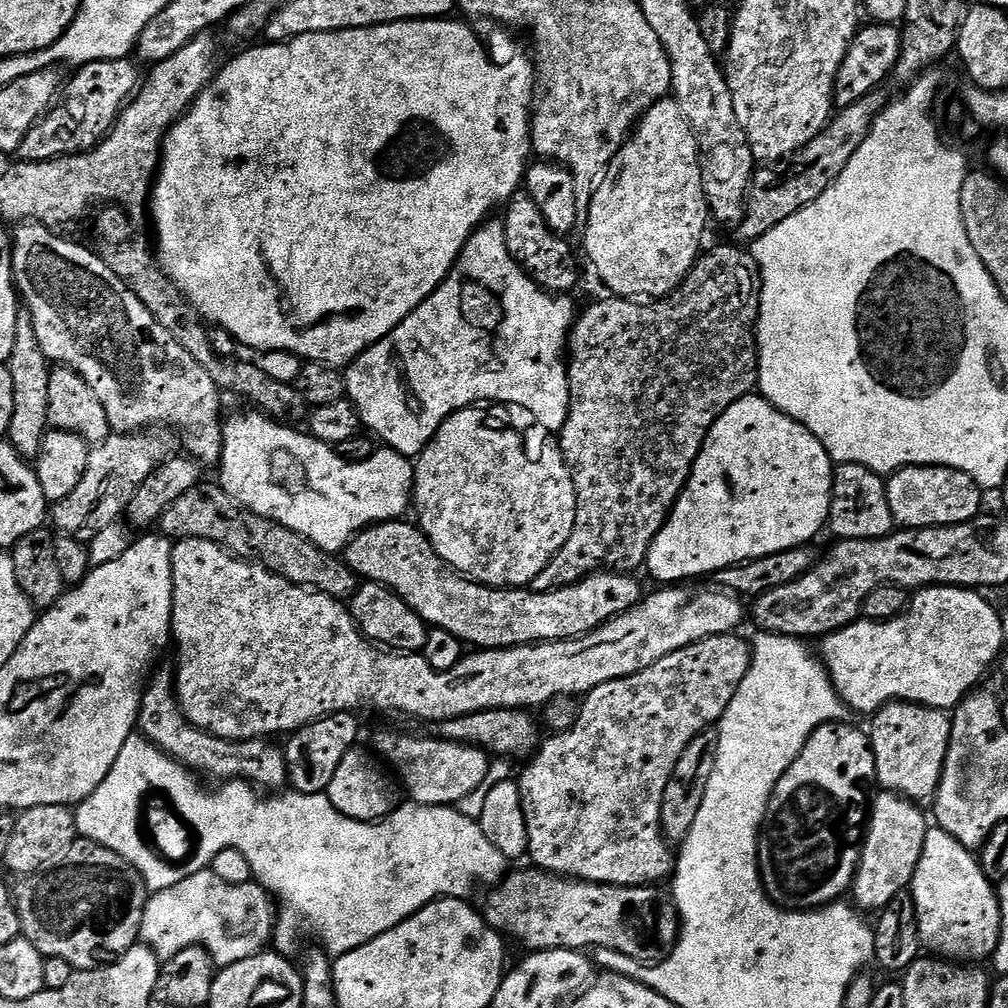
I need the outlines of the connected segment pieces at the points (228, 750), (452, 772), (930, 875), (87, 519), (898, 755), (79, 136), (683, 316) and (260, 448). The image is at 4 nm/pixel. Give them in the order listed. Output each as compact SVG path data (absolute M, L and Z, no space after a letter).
M160 672L154 676L145 687L144 695L140 697L138 721L139 731L150 743L161 748L167 756L171 756L193 773L201 777L213 776L216 782L246 780L264 790L280 790L288 784L288 767L284 762L283 747L279 743L272 744L276 742L268 738L233 742L195 728L182 714L180 704L176 700L173 673Z
M380 732L374 752L408 787L407 799L414 804L459 805L460 800L484 784L488 776L489 753L474 744L460 744L432 736L403 736L400 732Z
M939 826L929 827L928 833L926 834L926 846L922 850L922 858L918 862L916 873L910 885L912 900L916 903L916 917L918 918L920 942L927 951L928 948L932 951L929 953L935 954L937 957L943 958L949 962L984 962L980 960L986 959L987 956L988 959L995 957L996 947L1000 941L1000 897L997 889L991 882L993 881L990 879L989 874L984 871L979 859L974 855L973 849L965 846L961 840L955 840L945 828Z
M159 431L113 434L95 445L88 453L82 482L78 482L78 487L69 496L51 505L51 527L75 540L91 542L99 532L106 530L106 526L117 523L127 513L128 504L136 496L138 486L142 486L154 469L169 459L170 451L156 432Z
M891 702L885 704L879 712L871 717L871 720L870 739L879 787L889 792L895 792L897 796L907 796L913 802L931 801L940 785L940 774L950 742L952 721L949 713L938 708L926 708L922 704Z
M131 59L103 60L102 62L83 64L81 68L75 69L71 73L72 81L69 84L67 81L55 107L35 124L30 130L30 134L26 134L26 138L22 138L22 146L18 153L19 159L25 164L46 162L47 160L56 160L60 156L75 156L77 152L88 152L91 148L95 148L111 132L116 120L120 117L121 110L138 91L142 72L139 72L132 63Z
M716 248L713 252L705 251L703 255L696 261L696 265L688 271L688 276L680 283L679 289L672 293L671 296L653 299L651 302L637 302L632 298L607 298L601 304L592 304L588 309L581 311L576 317L576 323L572 325L568 347L566 349L567 355L570 357L571 363L568 364L568 389L570 390L570 410L568 417L564 423L564 428L558 433L558 443L560 445L560 452L564 456L568 468L572 471L572 481L576 487L576 521L574 522L574 530L570 534L570 538L566 542L566 546L562 546L562 550L558 550L558 554L554 554L554 558L550 558L550 562L543 568L538 575L533 576L530 581L531 591L534 592L554 592L558 588L565 588L571 584L577 584L579 580L584 579L585 576L591 576L592 573L601 570L611 570L621 574L632 574L637 570L636 567L643 565L648 558L648 551L654 542L654 538L660 532L660 528L668 521L668 516L672 512L673 506L676 505L676 499L680 497L680 491L686 486L686 482L692 473L692 464L698 458L698 454L704 445L704 439L708 436L708 431L714 426L714 422L723 414L728 407L734 402L738 402L742 397L749 395L757 387L757 343L756 331L757 320L759 318L760 308L760 293L758 291L758 276L753 271L753 257L743 252L740 248Z
M251 411L232 416L229 420L227 417L223 425L224 449L218 465L218 484L229 498L250 509L255 516L265 516L294 530L324 552L340 554L363 528L369 528L371 524L385 524L387 520L399 520L407 508L409 511L416 478L416 470L409 457L384 446L378 452L380 468L368 468L372 466L365 462L342 459L333 445L323 444L305 431L295 432L292 429L295 427L285 426L259 411Z

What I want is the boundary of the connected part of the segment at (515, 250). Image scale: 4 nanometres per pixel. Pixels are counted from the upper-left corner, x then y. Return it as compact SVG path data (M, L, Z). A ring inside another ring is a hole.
M517 194L506 205L508 213L502 216L504 226L504 247L517 264L532 277L534 283L553 294L568 294L576 280L572 277L572 267L576 260L567 239L555 236L542 218L542 210L526 194Z

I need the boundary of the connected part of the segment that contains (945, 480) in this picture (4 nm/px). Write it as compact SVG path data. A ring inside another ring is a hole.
M935 466L899 468L887 477L886 483L892 519L904 530L964 524L982 512L982 489L976 485L974 478L970 478L970 474L962 474L962 470Z

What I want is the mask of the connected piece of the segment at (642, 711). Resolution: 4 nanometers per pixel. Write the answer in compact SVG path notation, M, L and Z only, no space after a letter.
M740 634L711 636L702 642L686 646L682 650L654 662L654 666L650 666L638 674L611 680L602 686L598 686L593 692L587 693L579 705L579 712L572 728L549 735L549 740L545 744L543 741L539 745L538 751L531 757L533 760L525 766L524 773L518 776L522 810L528 831L527 855L532 856L531 863L545 872L555 872L557 876L589 880L595 884L617 884L618 886L638 888L656 886L667 881L674 872L674 852L669 841L665 839L660 826L662 794L666 794L666 782L670 782L670 774L674 774L674 766L678 766L678 758L682 758L682 750L686 750L686 746L690 746L690 742L694 742L694 738L698 738L698 734L707 732L713 726L719 725L721 718L724 717L724 711L730 706L732 695L742 682L742 678L746 678L751 665L752 646L747 639L744 641Z

